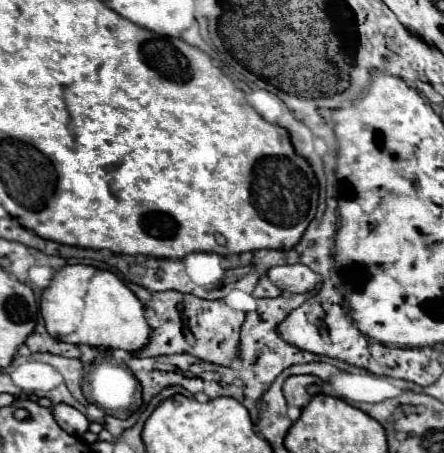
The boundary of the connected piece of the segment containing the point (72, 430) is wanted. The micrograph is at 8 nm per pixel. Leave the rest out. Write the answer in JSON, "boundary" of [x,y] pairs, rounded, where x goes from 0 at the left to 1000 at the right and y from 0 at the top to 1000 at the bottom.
{"boundary":[[[122,894],[122,907],[117,907],[126,934],[158,960],[167,965],[185,965],[194,951],[198,951],[198,925],[167,898],[158,894]]]}

